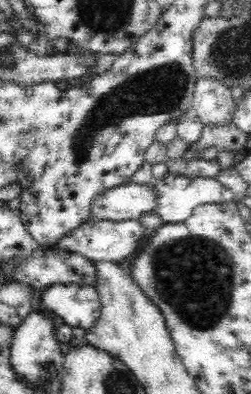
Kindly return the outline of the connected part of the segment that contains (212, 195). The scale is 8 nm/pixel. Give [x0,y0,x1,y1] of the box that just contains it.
[151,174,233,224]

